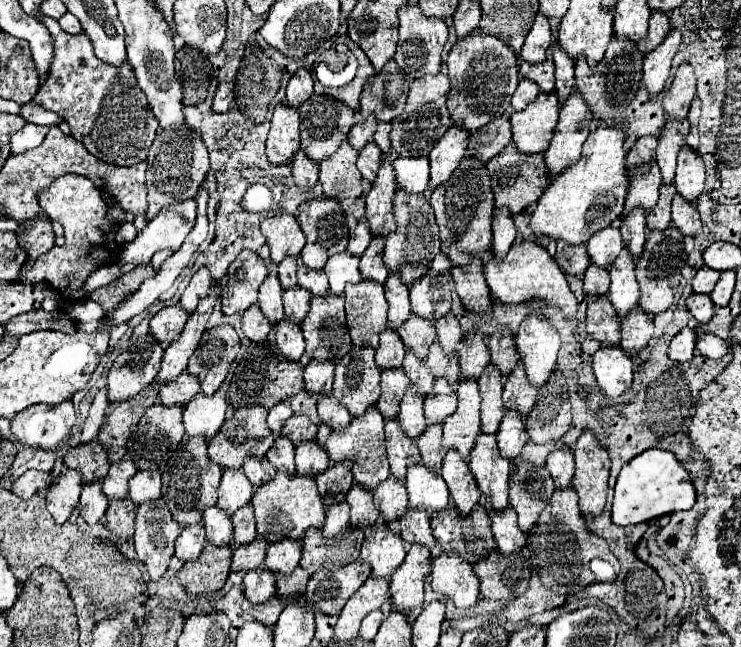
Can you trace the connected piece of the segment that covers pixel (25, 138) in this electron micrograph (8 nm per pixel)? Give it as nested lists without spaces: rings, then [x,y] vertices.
[[[32,123],[24,125],[22,131],[12,135],[12,143],[10,143],[12,153],[18,155],[18,153],[26,153],[28,149],[38,147],[44,141],[46,133],[48,133],[48,127],[38,127],[38,125],[32,125]]]

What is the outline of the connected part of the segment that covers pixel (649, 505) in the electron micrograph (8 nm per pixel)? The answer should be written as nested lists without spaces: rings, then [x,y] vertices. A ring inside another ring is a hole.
[[[646,449],[644,453],[630,459],[616,481],[614,503],[612,503],[612,523],[614,525],[636,525],[650,521],[674,511],[690,509],[696,503],[696,491],[690,473],[676,461],[670,451]]]

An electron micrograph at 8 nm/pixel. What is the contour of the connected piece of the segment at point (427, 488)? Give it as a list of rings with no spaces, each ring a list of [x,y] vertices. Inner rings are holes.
[[[408,463],[406,487],[412,507],[424,505],[428,511],[440,511],[450,501],[450,493],[442,475],[430,471],[422,463]]]

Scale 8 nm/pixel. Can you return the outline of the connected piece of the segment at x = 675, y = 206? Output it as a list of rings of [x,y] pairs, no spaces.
[[[678,193],[672,199],[672,223],[682,231],[682,235],[696,235],[702,229],[696,207],[690,201],[682,199]]]

